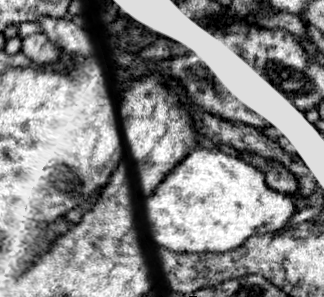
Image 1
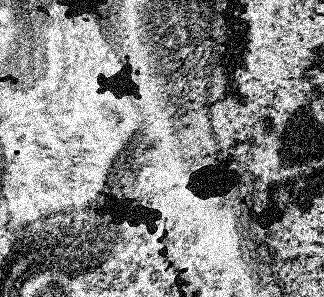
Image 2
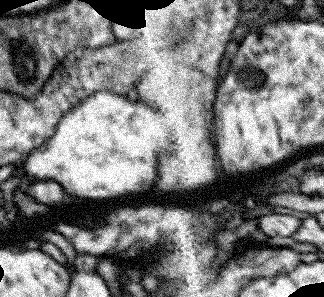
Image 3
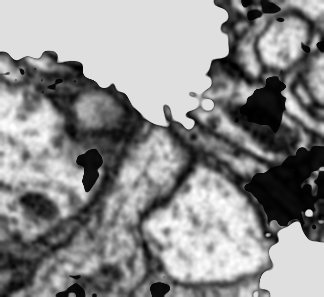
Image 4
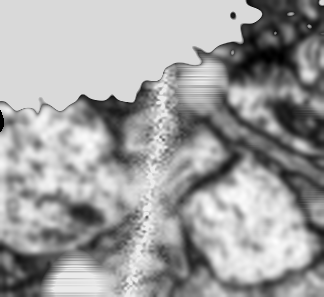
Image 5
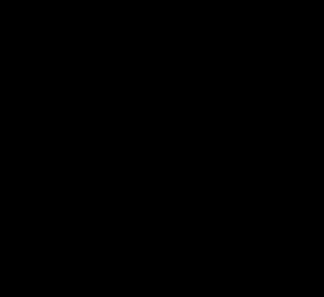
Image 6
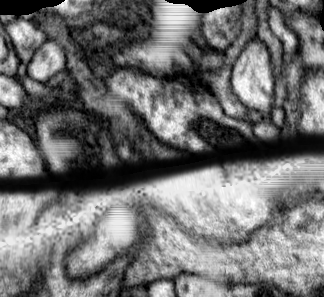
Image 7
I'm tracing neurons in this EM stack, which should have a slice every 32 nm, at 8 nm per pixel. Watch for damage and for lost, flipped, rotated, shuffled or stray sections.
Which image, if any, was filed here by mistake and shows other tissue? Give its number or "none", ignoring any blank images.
2

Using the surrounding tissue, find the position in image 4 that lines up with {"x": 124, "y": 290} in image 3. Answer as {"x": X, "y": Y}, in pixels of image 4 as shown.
{"x": 238, "y": 39}

